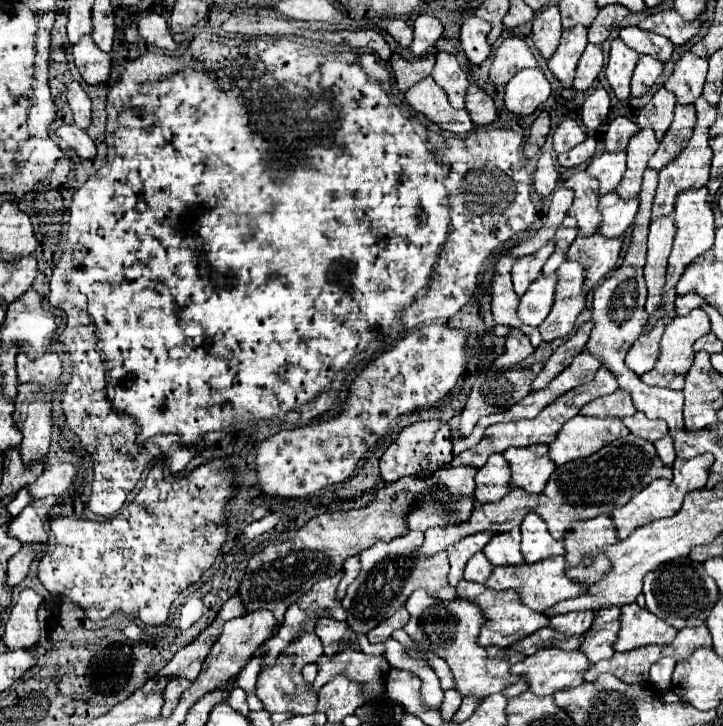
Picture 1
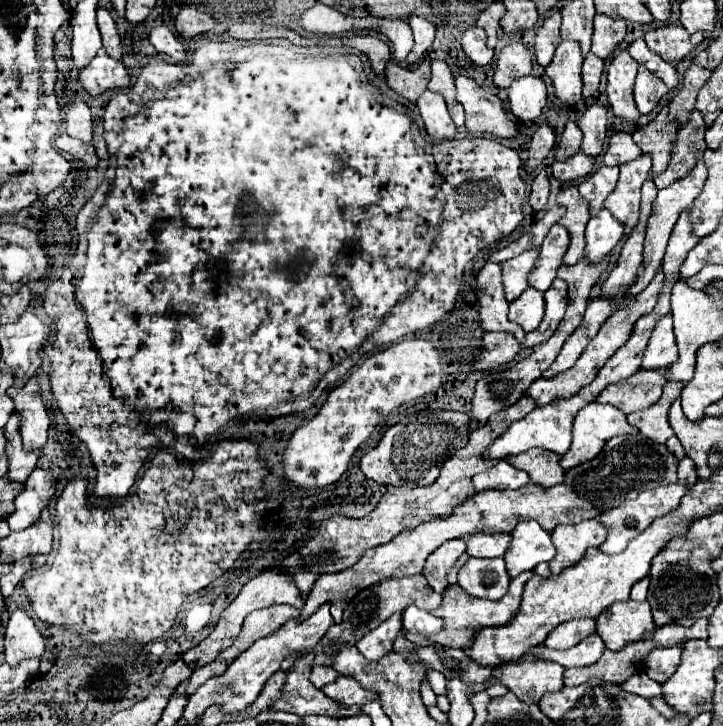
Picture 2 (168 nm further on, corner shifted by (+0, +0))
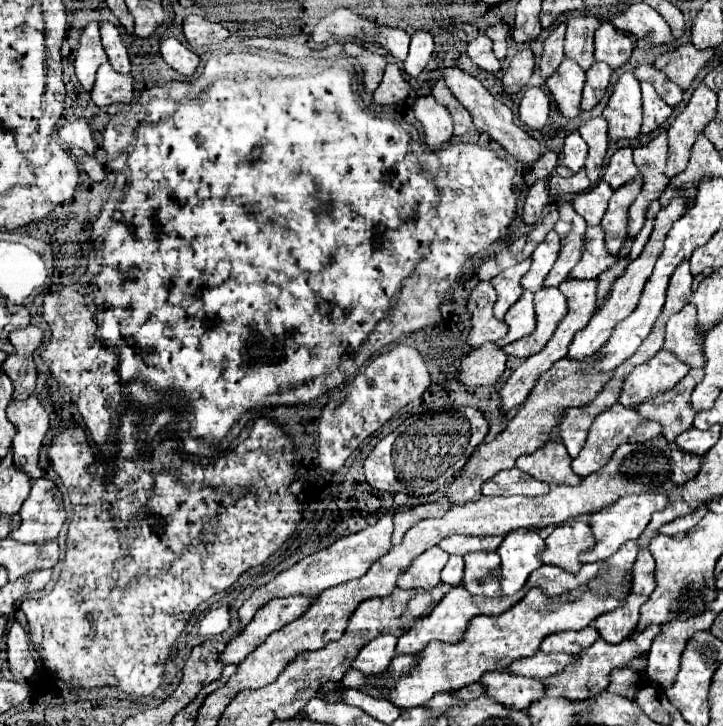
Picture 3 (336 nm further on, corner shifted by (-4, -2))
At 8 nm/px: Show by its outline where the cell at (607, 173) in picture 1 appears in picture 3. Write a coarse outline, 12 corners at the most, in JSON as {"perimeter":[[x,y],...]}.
{"perimeter":[[600,180],[578,194],[572,206],[588,222],[600,224],[612,188]]}

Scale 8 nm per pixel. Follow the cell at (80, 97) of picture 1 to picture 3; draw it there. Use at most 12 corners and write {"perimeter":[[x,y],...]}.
{"perimeter":[[70,118],[58,136],[82,148],[96,152],[86,118]]}

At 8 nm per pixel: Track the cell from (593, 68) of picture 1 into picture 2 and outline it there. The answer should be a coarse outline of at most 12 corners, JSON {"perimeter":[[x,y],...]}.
{"perimeter":[[588,54],[582,66],[584,98],[596,94],[604,60]]}

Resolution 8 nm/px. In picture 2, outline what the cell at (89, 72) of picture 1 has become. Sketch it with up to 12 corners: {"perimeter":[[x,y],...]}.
{"perimeter":[[104,48],[80,70],[90,96],[126,88],[128,72]]}

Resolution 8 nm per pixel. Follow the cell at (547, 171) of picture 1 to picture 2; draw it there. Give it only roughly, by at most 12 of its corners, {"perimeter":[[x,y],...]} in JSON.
{"perimeter":[[540,170],[532,182],[530,206],[542,210],[548,202],[548,172]]}

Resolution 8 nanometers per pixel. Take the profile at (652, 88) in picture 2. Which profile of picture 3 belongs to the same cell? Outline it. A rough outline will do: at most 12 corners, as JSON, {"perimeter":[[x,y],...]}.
{"perimeter":[[642,84],[642,134],[658,130],[672,114],[654,86]]}

